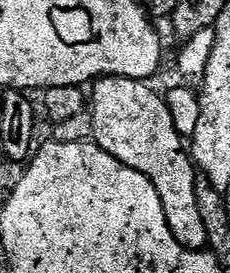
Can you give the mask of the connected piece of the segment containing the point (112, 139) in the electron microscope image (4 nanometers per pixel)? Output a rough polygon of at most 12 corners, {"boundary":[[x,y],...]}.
{"boundary":[[148,82],[91,87],[92,142],[155,185],[175,241],[208,248],[199,172]]}

